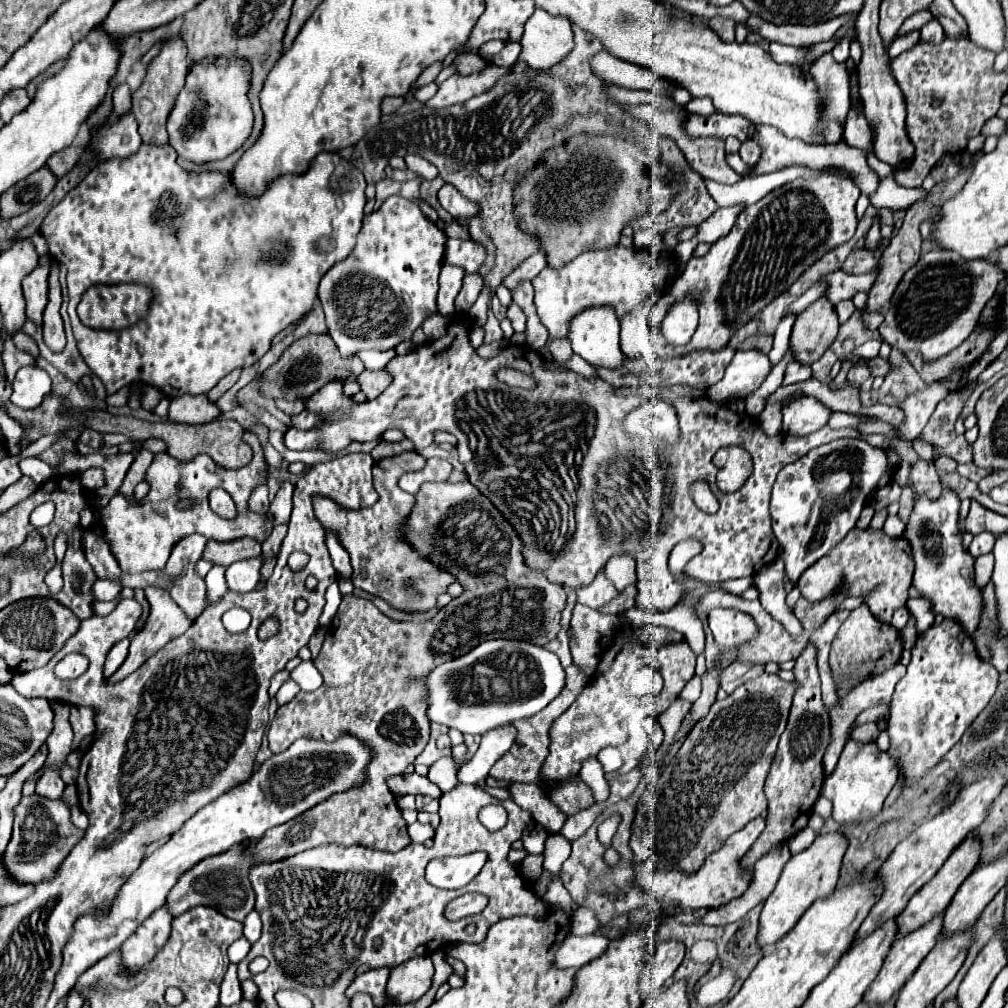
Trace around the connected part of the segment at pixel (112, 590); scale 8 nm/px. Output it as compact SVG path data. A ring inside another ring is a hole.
M96 579L96 583L92 585L92 595L98 601L112 601L114 597L118 597L120 585L112 583L112 581L104 581L104 579Z

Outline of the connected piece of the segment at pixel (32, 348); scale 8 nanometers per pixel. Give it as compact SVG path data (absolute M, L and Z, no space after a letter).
M22 335L22 337L12 337L12 341L14 341L14 345L20 349L20 351L26 351L26 353L30 353L34 359L38 359L40 357L40 351L38 351L38 345L36 345L36 341L30 337L30 335Z

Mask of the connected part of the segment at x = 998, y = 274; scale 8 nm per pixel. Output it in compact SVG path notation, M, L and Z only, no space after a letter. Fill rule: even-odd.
M942 249L926 251L898 283L884 323L878 327L884 343L900 353L918 351L926 363L948 355L978 325L984 305L994 297L1004 271L992 261L966 261Z

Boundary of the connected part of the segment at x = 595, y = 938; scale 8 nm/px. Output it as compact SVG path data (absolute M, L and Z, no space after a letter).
M598 933L592 935L570 935L562 947L556 953L556 967L566 969L566 967L582 967L586 963L590 963L592 959L602 957L602 953L606 953L610 945L610 939Z

